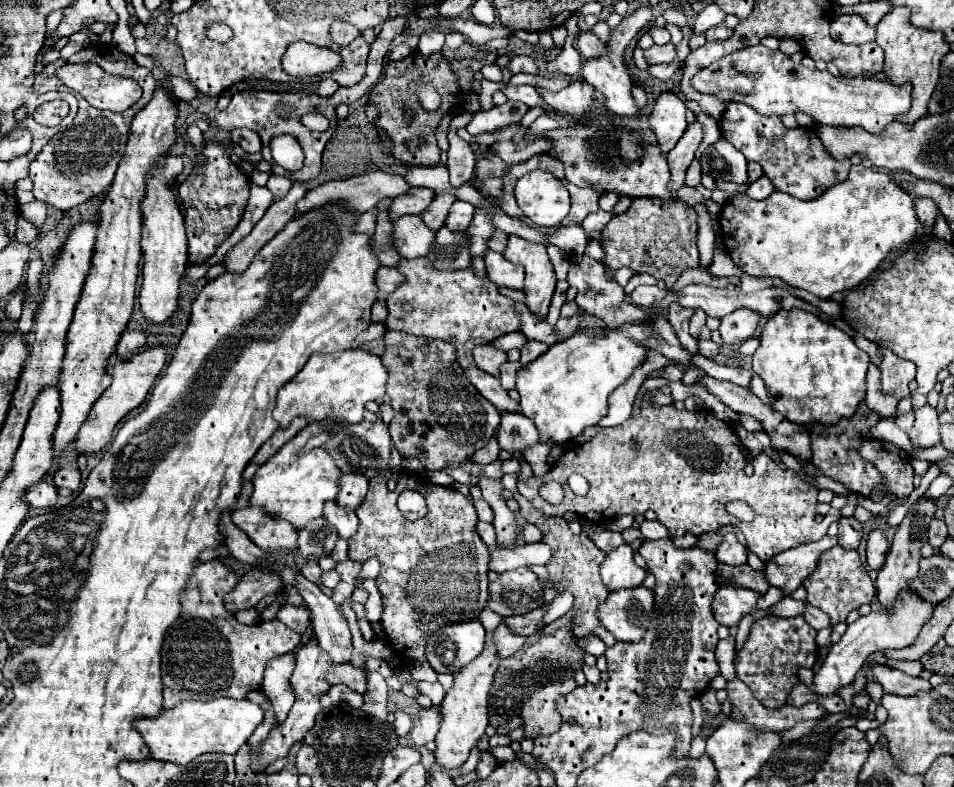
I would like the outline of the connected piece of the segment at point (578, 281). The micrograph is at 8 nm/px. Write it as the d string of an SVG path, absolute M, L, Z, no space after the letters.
M581 255L581 257L571 257L571 267L569 267L569 275L567 275L567 283L571 287L577 289L577 305L599 317L603 323L607 323L609 327L619 327L623 323L629 323L635 319L643 319L643 309L639 309L637 305L631 305L627 299L625 299L625 291L623 287L619 287L615 281L609 281L605 277L605 267L601 261L595 261L595 259L589 259L587 255Z

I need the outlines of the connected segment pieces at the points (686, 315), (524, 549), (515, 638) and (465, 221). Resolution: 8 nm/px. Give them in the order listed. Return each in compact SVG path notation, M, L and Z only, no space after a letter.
M679 303L669 305L669 323L675 327L675 333L679 335L679 341L689 351L697 351L697 341L689 335L689 319L695 315L695 309L687 309Z
M539 541L539 543L531 543L531 545L515 545L515 547L507 547L503 551L493 551L489 571L503 573L509 569L519 569L519 567L547 565L551 557L553 557L553 553L547 543Z
M505 623L495 629L495 647L499 647L499 657L503 659L517 653L525 645L525 639L527 637L513 633Z
M455 201L453 207L451 207L451 211L449 211L449 217L447 217L445 225L447 225L451 231L465 231L465 229L471 225L473 213L475 213L475 207L473 207L471 203Z

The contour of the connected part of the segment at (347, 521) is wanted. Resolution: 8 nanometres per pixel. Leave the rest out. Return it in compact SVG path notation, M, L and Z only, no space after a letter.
M327 503L325 507L325 519L337 527L339 537L343 539L351 539L357 529L359 529L359 519L355 513L351 511L343 511L341 507L337 507L337 503Z

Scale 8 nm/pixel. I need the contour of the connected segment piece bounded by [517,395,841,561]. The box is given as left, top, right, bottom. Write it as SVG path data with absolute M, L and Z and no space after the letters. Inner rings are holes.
M643 395L639 415L619 427L601 429L591 441L567 449L547 475L531 477L529 483L519 483L519 493L545 515L573 511L593 523L601 523L601 519L611 519L615 515L643 515L653 509L657 521L669 529L671 537L685 533L699 537L703 533L719 531L723 525L735 525L743 531L747 549L761 561L769 561L779 551L801 543L819 541L827 535L827 527L833 521L839 521L841 513L837 509L819 517L815 511L815 487L805 485L795 471L781 469L769 455L759 455L753 461L755 473L751 477L745 475L743 467L747 465L747 459L739 447L741 443L735 429L713 413L703 409L677 413L675 407L651 407L647 397L649 395ZM633 441L641 445L639 455L631 453ZM571 473L579 473L589 481L591 489L585 497L573 495L567 487L567 477ZM549 481L563 485L563 503L539 503L539 485ZM735 499L745 501L755 511L751 523L741 523L727 513L725 505Z

